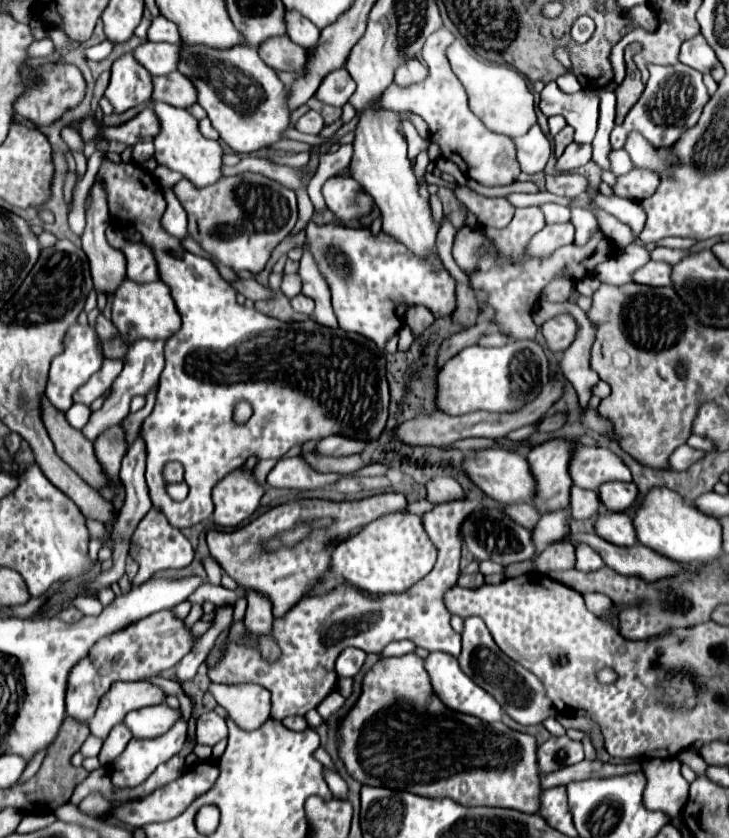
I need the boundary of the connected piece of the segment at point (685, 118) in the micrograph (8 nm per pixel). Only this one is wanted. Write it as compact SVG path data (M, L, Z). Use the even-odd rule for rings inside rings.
M683 63L647 65L647 69L649 81L645 83L639 101L631 107L625 121L621 125L615 125L615 129L611 131L611 147L621 149L631 131L639 131L655 147L669 147L687 127L693 127L697 123L705 103L709 101L709 93L701 81L699 71Z

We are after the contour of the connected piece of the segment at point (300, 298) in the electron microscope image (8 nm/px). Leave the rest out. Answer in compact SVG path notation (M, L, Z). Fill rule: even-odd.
M297 295L291 299L291 307L297 311L297 313L305 313L305 315L311 315L313 309L315 309L315 303L313 299L305 297L305 295Z

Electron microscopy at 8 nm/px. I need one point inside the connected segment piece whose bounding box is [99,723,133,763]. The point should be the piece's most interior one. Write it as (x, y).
(118, 738)

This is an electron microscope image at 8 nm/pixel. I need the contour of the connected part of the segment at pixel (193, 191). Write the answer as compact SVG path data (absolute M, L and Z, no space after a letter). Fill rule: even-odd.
M243 173L237 177L221 177L219 183L203 189L197 189L191 181L181 179L173 189L189 215L189 235L205 251L235 271L245 269L259 275L273 249L297 223L295 193L263 175Z

